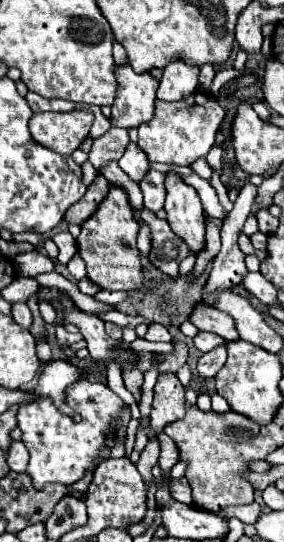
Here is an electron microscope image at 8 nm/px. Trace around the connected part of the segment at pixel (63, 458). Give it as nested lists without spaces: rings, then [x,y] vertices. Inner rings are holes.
[[[75,382],[73,386],[69,386],[69,394],[65,394],[65,402],[75,408],[75,412],[81,416],[81,422],[73,422],[67,414],[61,414],[61,410],[57,410],[57,406],[53,406],[53,402],[49,402],[45,398],[45,402],[31,402],[27,406],[21,406],[17,410],[17,426],[21,430],[21,442],[27,446],[29,450],[29,466],[27,466],[27,472],[31,474],[33,478],[33,486],[37,486],[39,490],[45,486],[45,484],[51,484],[51,482],[59,482],[59,484],[73,484],[77,480],[83,478],[85,470],[93,466],[93,458],[101,454],[101,458],[109,458],[109,452],[107,448],[103,446],[105,442],[105,432],[109,430],[111,426],[111,416],[115,412],[123,412],[123,422],[129,424],[129,410],[125,410],[125,402],[105,384],[101,382]]]

